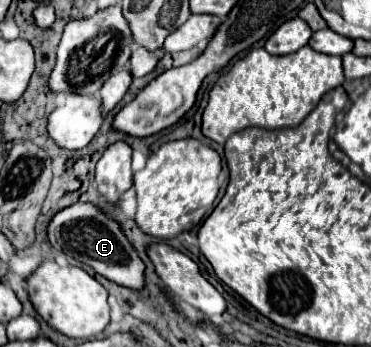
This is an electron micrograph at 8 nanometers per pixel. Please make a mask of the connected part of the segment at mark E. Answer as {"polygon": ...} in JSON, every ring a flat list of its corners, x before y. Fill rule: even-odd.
{"polygon":[[78,201,68,205,66,209,56,211,48,223,48,239,54,249,66,253,82,265,92,267,96,273,126,289,136,291,146,287,146,263,124,235,120,223,88,201]]}

